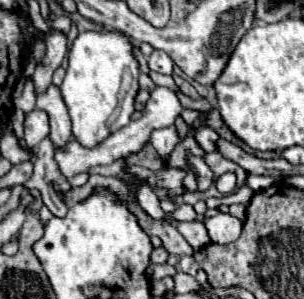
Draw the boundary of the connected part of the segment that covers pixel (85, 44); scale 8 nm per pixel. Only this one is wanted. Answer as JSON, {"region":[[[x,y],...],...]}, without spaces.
{"region":[[[90,30],[76,36],[60,92],[72,118],[72,134],[82,146],[92,148],[130,122],[140,74],[132,50],[134,42],[118,30]]]}

